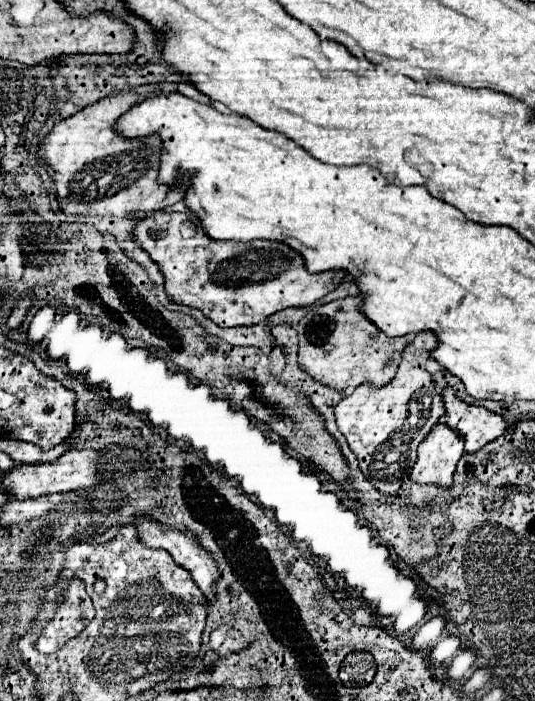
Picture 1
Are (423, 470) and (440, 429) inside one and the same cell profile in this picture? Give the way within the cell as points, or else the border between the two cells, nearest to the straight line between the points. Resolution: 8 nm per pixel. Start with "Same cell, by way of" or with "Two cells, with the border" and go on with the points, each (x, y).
Same cell, by way of (435, 453)

